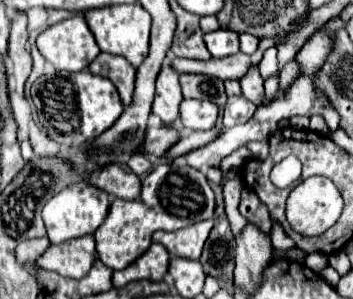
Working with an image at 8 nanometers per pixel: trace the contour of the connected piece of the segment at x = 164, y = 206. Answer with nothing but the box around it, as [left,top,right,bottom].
[94,164,214,270]

